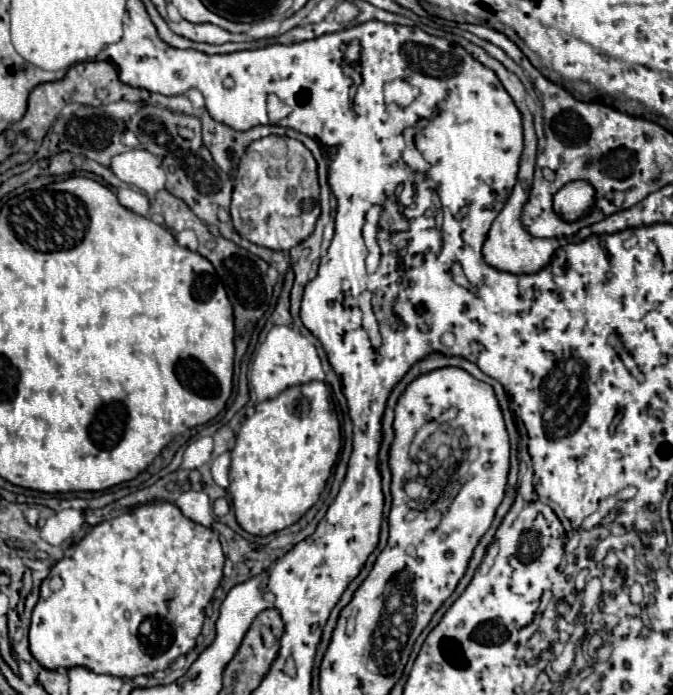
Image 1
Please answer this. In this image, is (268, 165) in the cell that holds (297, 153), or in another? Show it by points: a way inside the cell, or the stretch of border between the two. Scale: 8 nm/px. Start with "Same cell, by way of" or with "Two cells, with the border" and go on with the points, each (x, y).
Same cell, by way of (283, 160)

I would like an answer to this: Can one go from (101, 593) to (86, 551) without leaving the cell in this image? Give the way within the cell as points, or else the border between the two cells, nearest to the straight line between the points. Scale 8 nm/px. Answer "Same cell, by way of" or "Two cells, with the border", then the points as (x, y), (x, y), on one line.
Same cell, by way of (107, 584)

